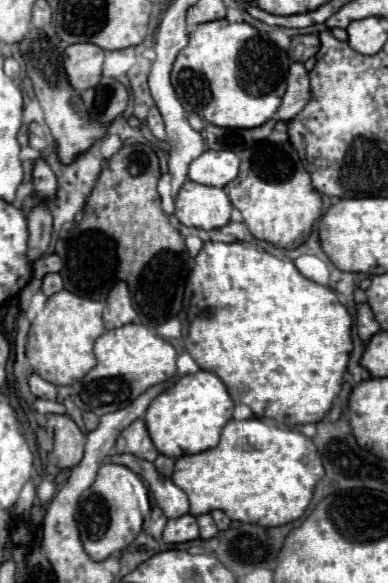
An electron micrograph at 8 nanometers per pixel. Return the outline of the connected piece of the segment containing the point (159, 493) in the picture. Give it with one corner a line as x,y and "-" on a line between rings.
114,453
110,459
114,463
126,465
128,469
132,469
142,479
148,481
150,491
152,491
158,507
164,511
164,515
168,519
174,519
174,517
180,517
180,515
188,513
190,505
188,505
186,493
180,487
176,487
172,483
172,479
162,477
150,461
144,461
144,459
136,457
136,455
128,455
128,453

